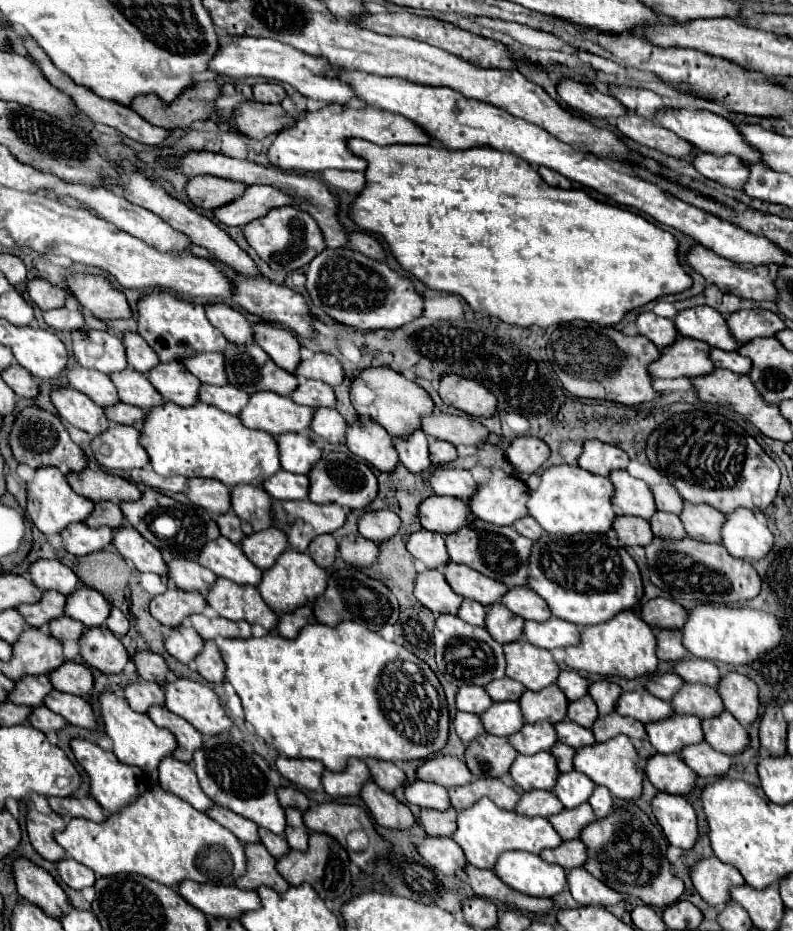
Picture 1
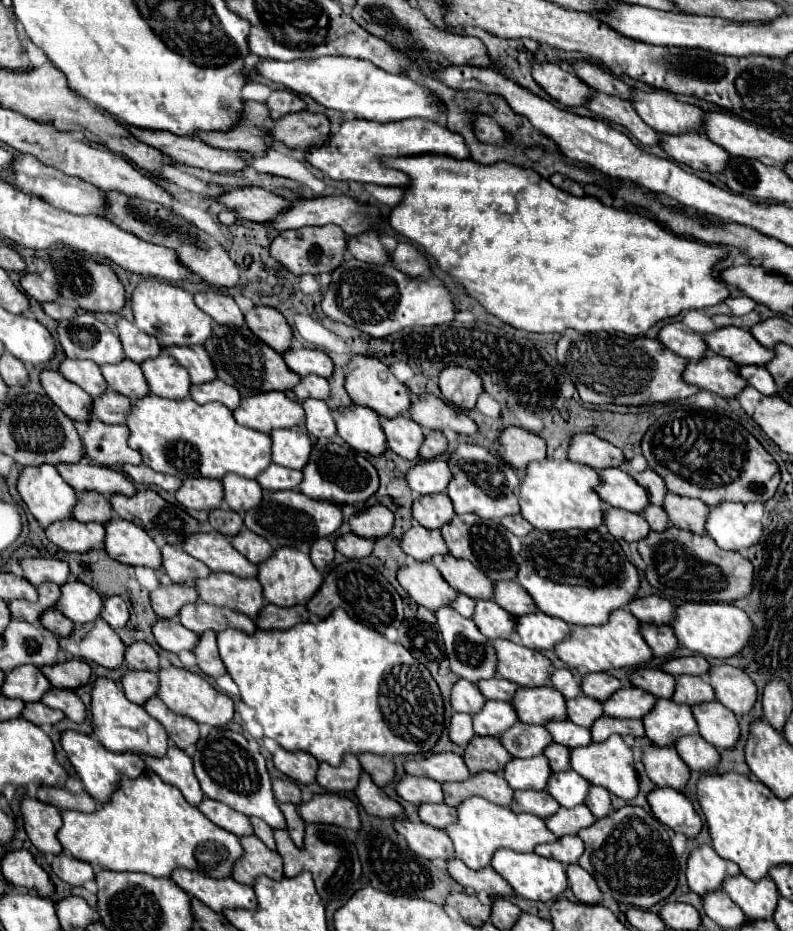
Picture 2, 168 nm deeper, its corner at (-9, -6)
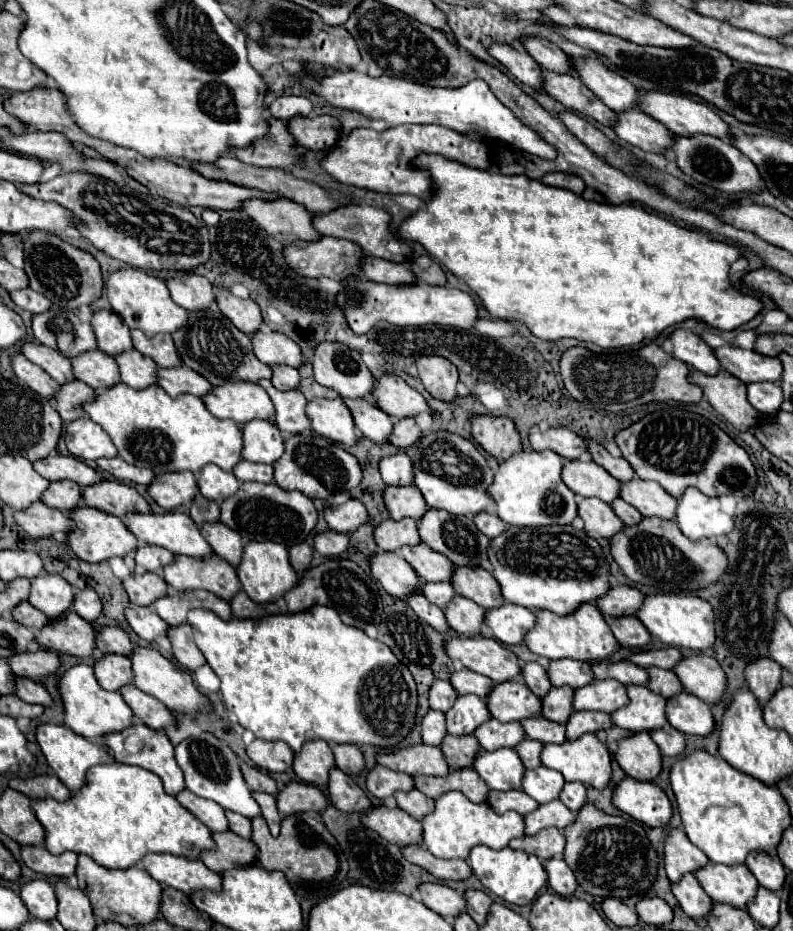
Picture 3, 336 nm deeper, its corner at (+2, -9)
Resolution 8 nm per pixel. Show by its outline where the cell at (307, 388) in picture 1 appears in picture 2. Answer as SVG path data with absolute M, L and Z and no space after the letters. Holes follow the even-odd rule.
M307 375L301 377L299 385L295 385L295 395L303 401L303 399L327 399L329 397L329 383L327 379L319 377L319 375Z

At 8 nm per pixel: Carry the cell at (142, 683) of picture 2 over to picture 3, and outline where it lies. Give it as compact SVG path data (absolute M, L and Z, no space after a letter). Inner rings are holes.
M108 654L102 660L94 664L94 674L104 690L120 690L126 684L132 684L134 672L132 672L132 662L126 656L116 656Z

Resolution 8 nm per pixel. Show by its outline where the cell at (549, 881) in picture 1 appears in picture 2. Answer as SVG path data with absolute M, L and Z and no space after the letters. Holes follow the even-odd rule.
M499 849L491 859L491 867L513 887L517 895L531 901L553 901L567 889L565 865L555 859L539 857L537 853L517 853L511 849Z

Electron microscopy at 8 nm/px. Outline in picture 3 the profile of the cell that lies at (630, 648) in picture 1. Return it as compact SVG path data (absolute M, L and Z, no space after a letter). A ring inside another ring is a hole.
M582 604L578 612L572 616L552 616L552 612L534 612L538 618L538 624L532 632L526 636L526 646L546 658L546 660L562 660L562 658L572 658L580 662L602 662L608 660L614 652L620 650L620 644L614 640L612 630L600 612L596 604Z

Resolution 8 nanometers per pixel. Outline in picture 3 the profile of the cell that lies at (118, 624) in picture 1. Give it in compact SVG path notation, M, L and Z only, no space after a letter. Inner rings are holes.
M80 590L76 592L76 606L74 610L88 622L94 622L102 614L102 602L94 590Z

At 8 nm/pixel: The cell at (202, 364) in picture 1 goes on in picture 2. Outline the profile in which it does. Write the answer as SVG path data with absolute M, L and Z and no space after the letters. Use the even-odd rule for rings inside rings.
M189 345L189 347L161 347L165 349L171 357L175 357L181 367L187 369L191 383L205 383L215 379L215 369L213 363L207 355L207 351L201 345Z

